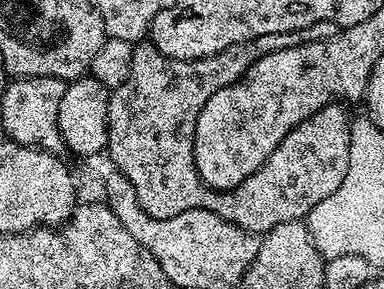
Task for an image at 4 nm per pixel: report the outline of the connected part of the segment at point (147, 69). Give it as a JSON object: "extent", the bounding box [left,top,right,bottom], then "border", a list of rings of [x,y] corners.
{"extent":[106,22,352,236],"border":[[[318,22],[304,30],[270,34],[260,38],[250,38],[244,42],[233,44],[216,54],[193,60],[177,60],[167,58],[152,46],[150,41],[143,40],[133,49],[133,60],[129,68],[129,80],[117,89],[110,91],[107,100],[107,149],[106,157],[111,157],[111,166],[120,170],[133,184],[135,199],[139,206],[149,216],[154,218],[168,218],[181,216],[181,212],[190,210],[212,210],[217,216],[237,224],[250,234],[260,236],[268,230],[277,228],[277,224],[298,222],[306,219],[307,213],[321,200],[333,196],[337,188],[345,180],[345,172],[349,172],[349,136],[351,135],[352,115],[347,115],[346,105],[332,104],[321,108],[309,120],[297,124],[281,140],[281,144],[261,164],[261,168],[253,176],[249,176],[241,185],[233,190],[222,191],[204,188],[199,180],[199,173],[195,167],[195,125],[201,108],[228,82],[239,78],[247,69],[249,63],[261,54],[268,54],[284,46],[302,46],[304,42],[322,43],[330,40],[339,33],[340,27],[332,22]]]}

